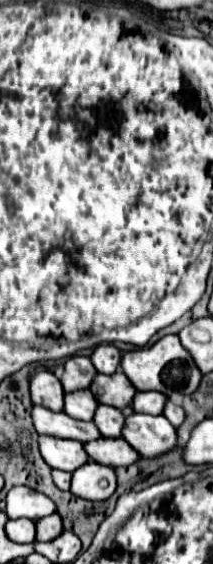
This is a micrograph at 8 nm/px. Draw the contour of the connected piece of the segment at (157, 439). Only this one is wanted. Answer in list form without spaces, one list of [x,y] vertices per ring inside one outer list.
[[[133,414],[125,418],[123,438],[143,458],[157,458],[177,446],[177,430],[169,424],[169,420],[165,420],[165,416]]]

